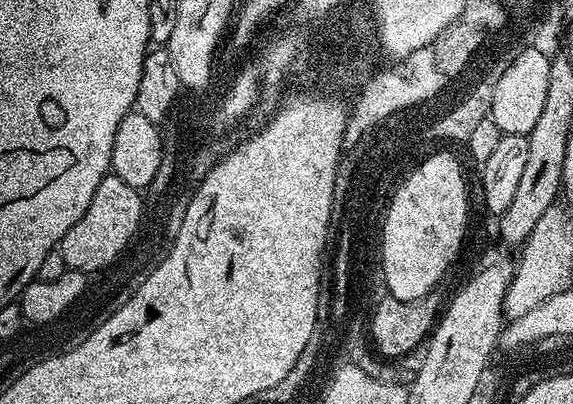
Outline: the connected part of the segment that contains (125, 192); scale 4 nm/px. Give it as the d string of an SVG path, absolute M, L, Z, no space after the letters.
M109 174L98 182L98 190L94 190L94 198L90 198L90 206L86 206L86 214L66 230L60 239L58 251L62 254L65 265L73 272L93 274L103 273L113 267L115 259L121 253L121 244L134 237L145 219L145 197L134 186L126 186L122 178Z

